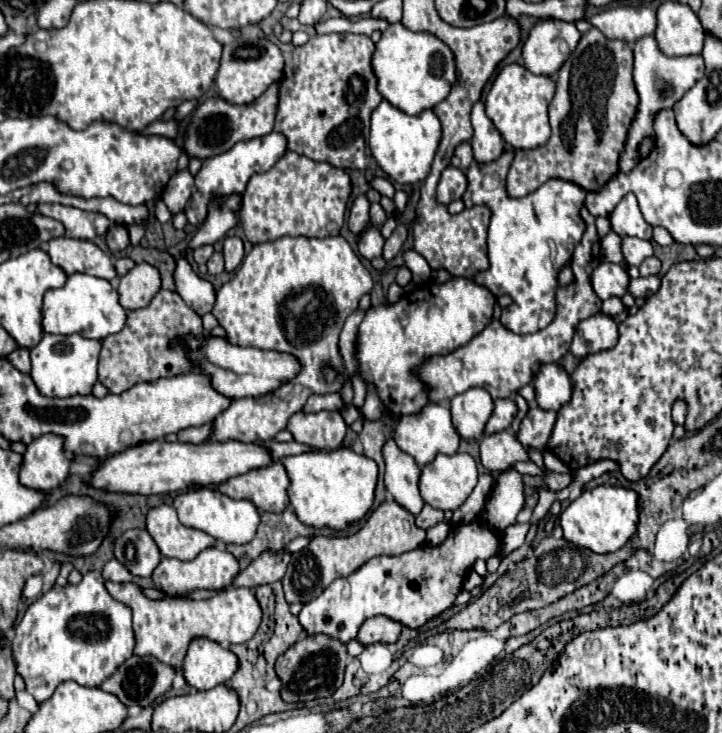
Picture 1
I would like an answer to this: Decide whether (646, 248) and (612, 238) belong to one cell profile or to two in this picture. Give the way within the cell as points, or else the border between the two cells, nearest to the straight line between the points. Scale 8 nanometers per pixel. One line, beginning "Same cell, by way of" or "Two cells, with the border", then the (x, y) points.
Two cells, with the border (622, 238), (621, 251), (624, 255), (624, 264)

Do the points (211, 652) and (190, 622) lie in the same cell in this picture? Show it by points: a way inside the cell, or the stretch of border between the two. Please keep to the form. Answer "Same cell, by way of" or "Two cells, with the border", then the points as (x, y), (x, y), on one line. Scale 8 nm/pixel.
Two cells, with the border (181, 671), (184, 656), (186, 655), (189, 643), (193, 639), (202, 637), (212, 642), (217, 642), (220, 646), (229, 648)

